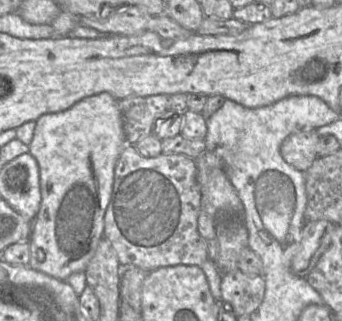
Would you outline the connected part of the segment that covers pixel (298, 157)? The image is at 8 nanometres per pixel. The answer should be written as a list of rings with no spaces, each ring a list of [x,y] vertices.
[[[316,130],[293,133],[282,142],[280,154],[289,165],[305,173],[318,157],[318,140]]]

